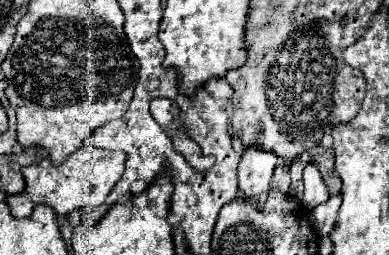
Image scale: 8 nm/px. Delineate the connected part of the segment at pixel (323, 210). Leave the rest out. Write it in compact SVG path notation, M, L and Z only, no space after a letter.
M336 194L336 196L330 196L324 204L316 206L312 212L310 212L310 220L312 220L312 226L314 230L320 234L320 236L328 236L330 230L334 228L334 220L338 215L338 208L342 203L342 196Z

